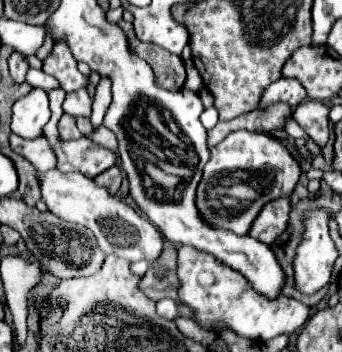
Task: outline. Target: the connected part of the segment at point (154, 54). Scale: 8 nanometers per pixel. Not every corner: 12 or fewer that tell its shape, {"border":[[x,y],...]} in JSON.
{"border":[[126,20],[118,26],[126,32],[154,74],[168,90],[180,90],[186,80],[180,56],[140,42]]}

